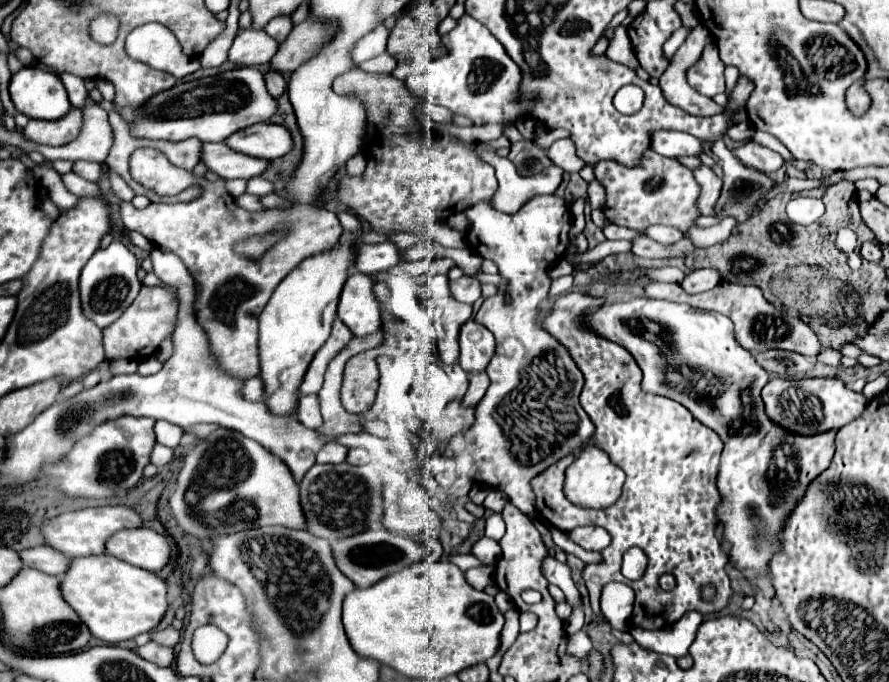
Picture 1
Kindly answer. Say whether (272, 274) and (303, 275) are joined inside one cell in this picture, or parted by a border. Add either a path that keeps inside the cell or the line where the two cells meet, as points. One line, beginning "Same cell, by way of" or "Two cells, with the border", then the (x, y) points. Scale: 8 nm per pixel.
Two cells, with the border (258, 353), (259, 317), (266, 304), (270, 301), (274, 290), (306, 258), (329, 252), (339, 241)

